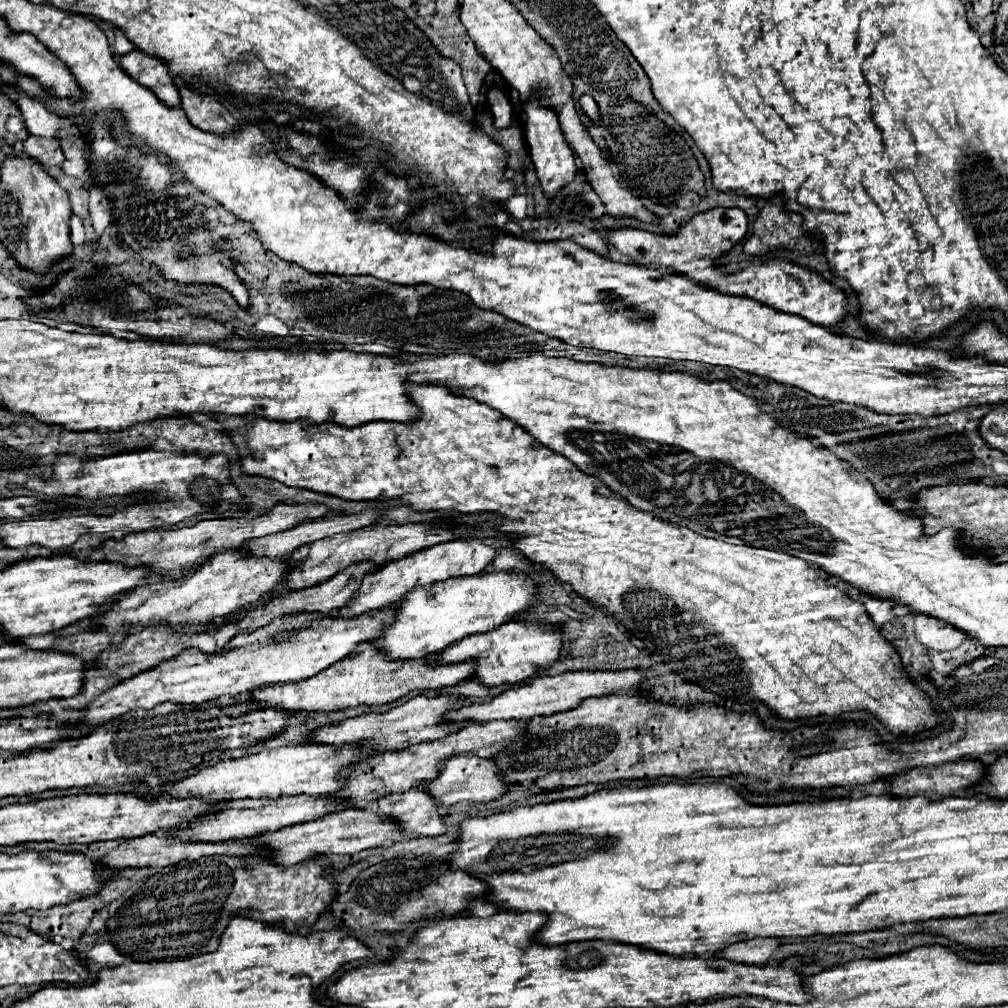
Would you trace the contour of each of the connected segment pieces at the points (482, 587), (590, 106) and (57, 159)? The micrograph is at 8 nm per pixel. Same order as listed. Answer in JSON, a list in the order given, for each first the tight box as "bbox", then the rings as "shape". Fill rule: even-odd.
[{"bbox":[374,572,536,660],"shape":[[[494,572],[494,574],[482,574],[482,576],[462,576],[452,578],[440,584],[430,584],[424,588],[414,588],[404,596],[404,600],[396,606],[396,616],[392,624],[380,632],[380,636],[374,640],[374,646],[386,654],[390,660],[422,660],[430,654],[442,652],[446,646],[462,640],[470,634],[482,634],[498,628],[500,624],[508,622],[528,600],[536,596],[536,588],[524,580],[524,576],[512,576],[512,572]]]},{"bbox":[580,96,600,122],"shape":[[[582,96],[580,98],[580,106],[584,110],[584,114],[592,120],[592,122],[598,122],[600,116],[598,116],[598,108],[596,108],[596,102],[590,98],[590,96]]]},{"bbox":[24,136,64,168],"shape":[[[28,136],[28,140],[24,140],[24,150],[26,150],[26,154],[30,158],[34,158],[44,168],[48,168],[48,166],[62,166],[62,162],[64,162],[64,154],[60,150],[58,140]]]}]

